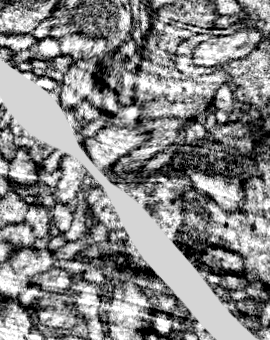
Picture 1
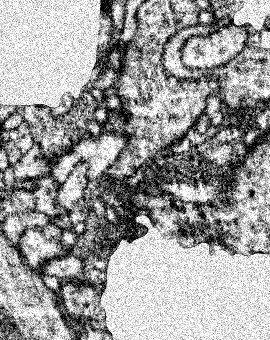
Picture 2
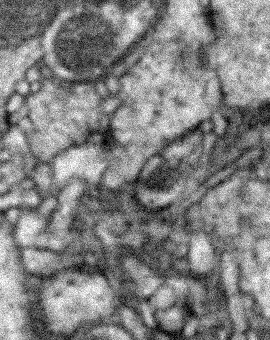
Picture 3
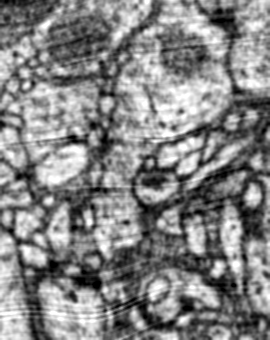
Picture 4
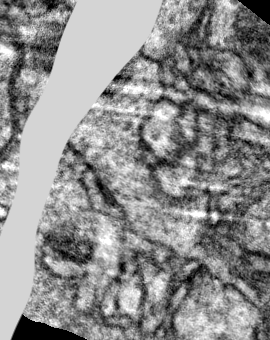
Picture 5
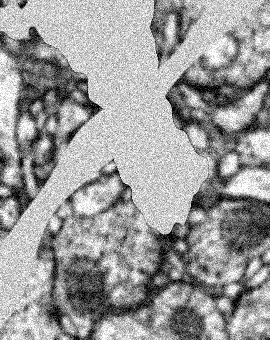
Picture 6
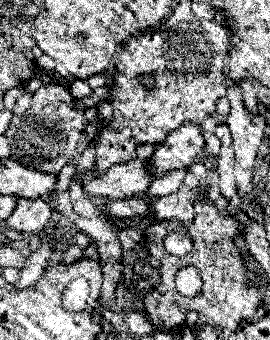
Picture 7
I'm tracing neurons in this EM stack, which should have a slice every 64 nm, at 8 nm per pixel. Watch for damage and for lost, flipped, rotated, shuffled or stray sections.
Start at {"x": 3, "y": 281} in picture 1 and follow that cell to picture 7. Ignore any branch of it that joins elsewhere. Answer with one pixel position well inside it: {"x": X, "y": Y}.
{"x": 30, "y": 216}

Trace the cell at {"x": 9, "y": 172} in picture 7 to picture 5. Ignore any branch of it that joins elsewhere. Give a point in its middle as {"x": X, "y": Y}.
{"x": 104, "y": 266}

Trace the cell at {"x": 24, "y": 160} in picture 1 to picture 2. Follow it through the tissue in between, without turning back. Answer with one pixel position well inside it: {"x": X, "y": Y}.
{"x": 31, "y": 166}

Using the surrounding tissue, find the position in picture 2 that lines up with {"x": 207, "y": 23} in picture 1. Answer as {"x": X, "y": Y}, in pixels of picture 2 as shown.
{"x": 191, "y": 19}

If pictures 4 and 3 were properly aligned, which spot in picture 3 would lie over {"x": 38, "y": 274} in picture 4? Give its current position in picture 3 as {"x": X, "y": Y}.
{"x": 35, "y": 278}

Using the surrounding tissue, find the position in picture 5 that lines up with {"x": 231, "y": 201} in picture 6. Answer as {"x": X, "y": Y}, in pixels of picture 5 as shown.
{"x": 94, "y": 233}

